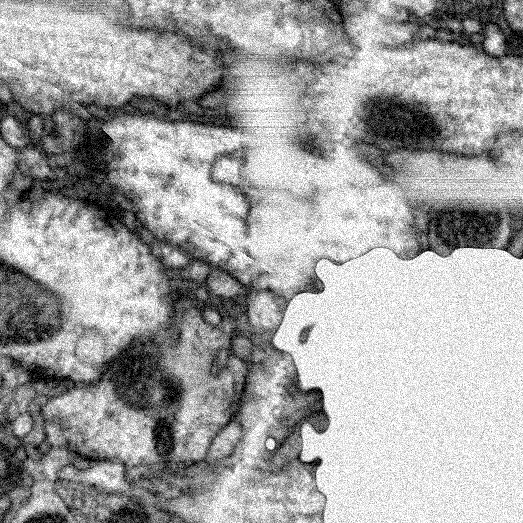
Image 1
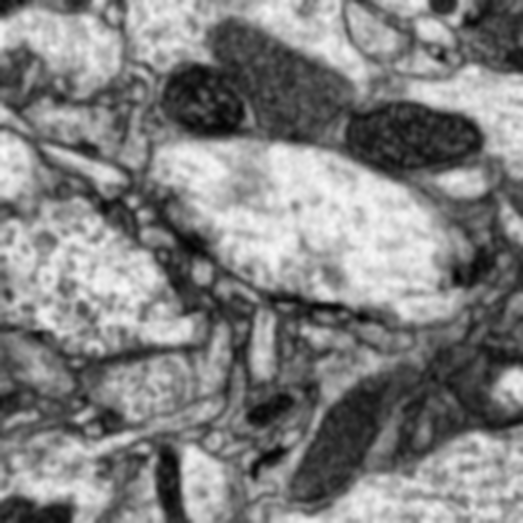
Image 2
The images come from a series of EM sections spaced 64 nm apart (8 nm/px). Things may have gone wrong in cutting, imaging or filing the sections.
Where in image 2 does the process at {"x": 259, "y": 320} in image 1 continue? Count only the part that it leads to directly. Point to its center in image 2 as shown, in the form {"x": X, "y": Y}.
{"x": 262, "y": 346}

